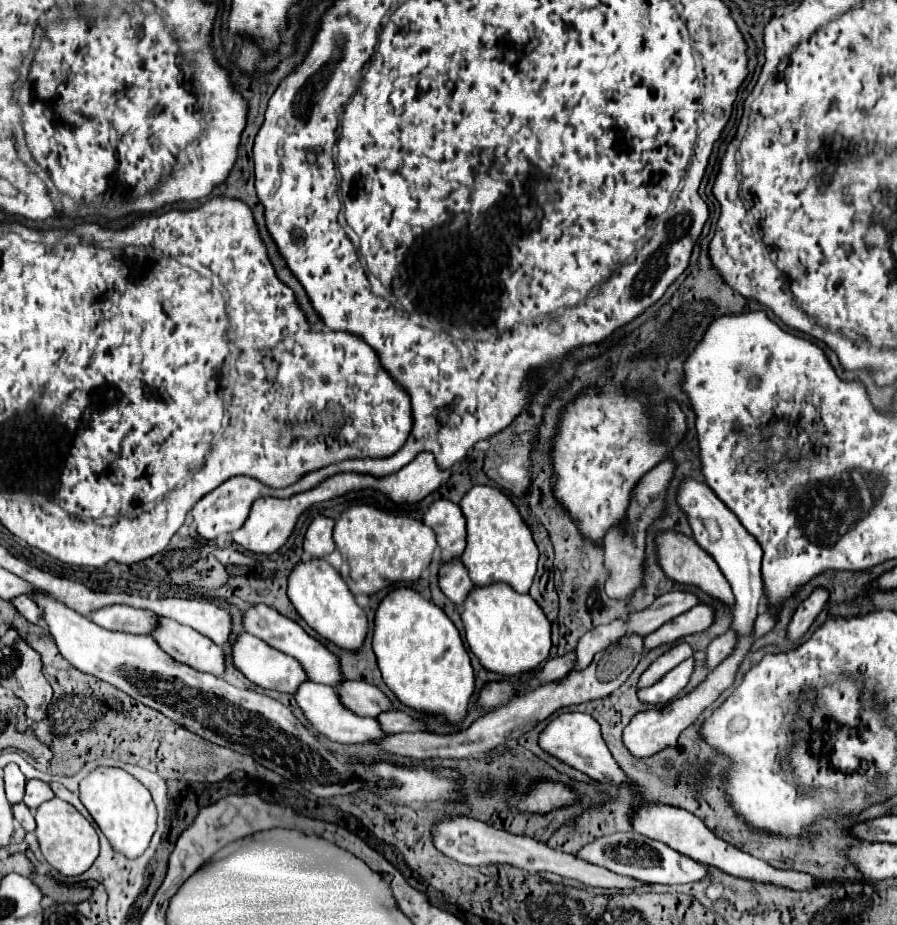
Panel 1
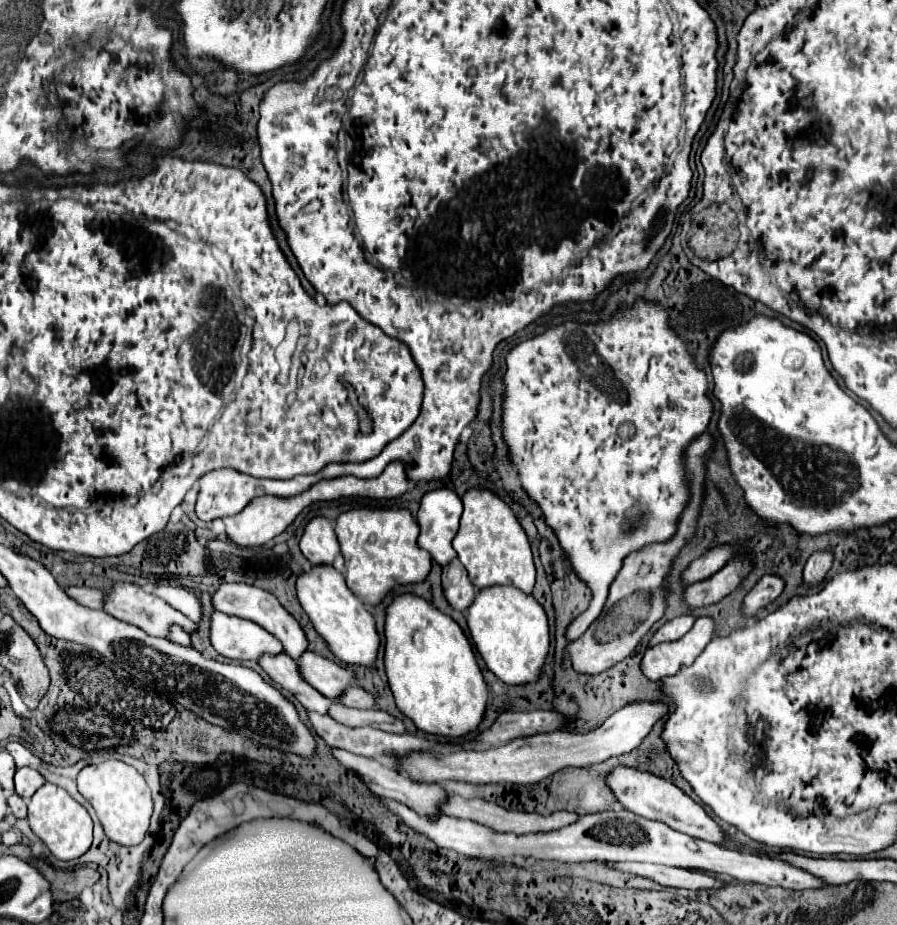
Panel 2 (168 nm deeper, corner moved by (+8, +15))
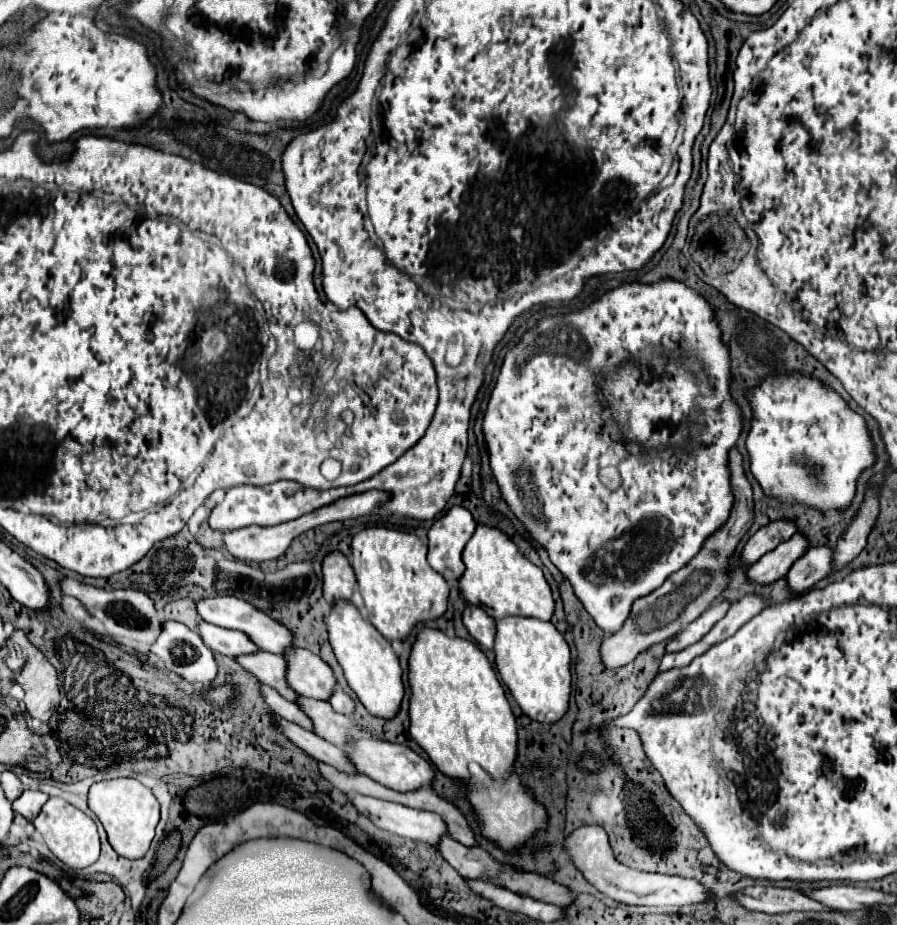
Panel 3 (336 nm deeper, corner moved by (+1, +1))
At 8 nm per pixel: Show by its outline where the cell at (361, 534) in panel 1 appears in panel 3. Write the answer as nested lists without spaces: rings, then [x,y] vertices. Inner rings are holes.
[[[369,527],[351,541],[351,567],[365,601],[369,623],[389,641],[405,639],[417,623],[441,617],[447,609],[449,585],[427,563],[427,545],[413,533]]]

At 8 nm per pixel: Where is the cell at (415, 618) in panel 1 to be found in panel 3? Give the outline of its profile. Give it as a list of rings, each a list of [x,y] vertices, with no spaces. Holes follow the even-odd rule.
[[[423,627],[411,645],[407,677],[411,687],[409,733],[425,749],[441,773],[467,783],[467,797],[483,823],[481,833],[499,843],[503,849],[517,849],[537,829],[545,829],[545,807],[537,805],[535,799],[521,787],[519,777],[513,775],[513,761],[517,755],[517,725],[505,699],[505,689],[499,683],[487,655],[473,641],[447,637],[439,629]]]

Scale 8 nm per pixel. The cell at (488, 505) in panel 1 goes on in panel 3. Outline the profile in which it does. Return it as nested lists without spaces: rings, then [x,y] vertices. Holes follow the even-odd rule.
[[[485,523],[477,525],[471,541],[463,549],[463,563],[467,569],[459,579],[459,589],[469,603],[483,607],[489,617],[501,619],[507,615],[521,615],[541,621],[551,619],[553,597],[543,571],[533,565],[519,551],[519,547],[497,527]]]

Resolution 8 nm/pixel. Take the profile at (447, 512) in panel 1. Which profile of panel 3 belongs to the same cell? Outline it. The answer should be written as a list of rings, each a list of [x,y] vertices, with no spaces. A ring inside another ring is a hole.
[[[451,507],[443,517],[439,517],[429,529],[429,565],[441,573],[447,581],[461,579],[465,565],[461,561],[461,551],[471,539],[477,523],[473,515],[461,507]]]

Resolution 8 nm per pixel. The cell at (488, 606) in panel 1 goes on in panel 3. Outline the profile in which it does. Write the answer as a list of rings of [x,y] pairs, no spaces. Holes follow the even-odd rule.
[[[505,617],[497,619],[495,633],[495,665],[501,681],[523,709],[535,721],[559,721],[569,705],[571,693],[571,653],[563,635],[549,621],[531,617]]]

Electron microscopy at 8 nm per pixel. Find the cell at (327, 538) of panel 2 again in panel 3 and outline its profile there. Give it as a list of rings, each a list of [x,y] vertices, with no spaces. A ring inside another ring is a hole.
[[[329,551],[321,563],[323,597],[331,605],[337,599],[351,599],[355,587],[355,573],[341,551]]]

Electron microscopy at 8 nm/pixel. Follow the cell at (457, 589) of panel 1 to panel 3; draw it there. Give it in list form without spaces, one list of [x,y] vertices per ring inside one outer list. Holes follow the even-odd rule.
[[[465,601],[463,609],[463,625],[467,627],[469,635],[483,647],[483,649],[493,649],[493,639],[495,639],[495,621],[483,613],[481,607],[471,605]]]

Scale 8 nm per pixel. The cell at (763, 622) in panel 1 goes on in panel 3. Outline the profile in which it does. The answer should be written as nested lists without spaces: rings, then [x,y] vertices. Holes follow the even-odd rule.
[[[825,545],[811,547],[803,557],[799,557],[793,563],[791,571],[785,575],[787,587],[791,593],[799,595],[799,593],[811,589],[829,571],[831,571],[831,549]]]

